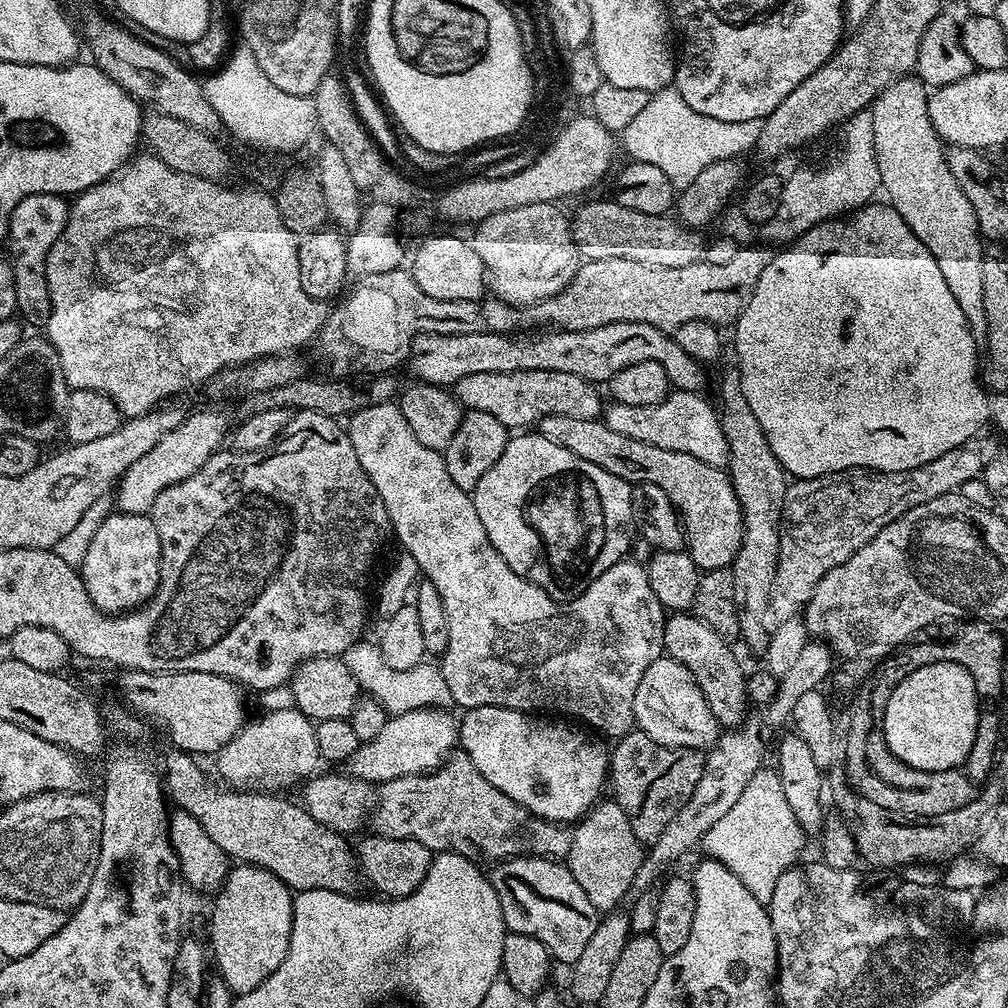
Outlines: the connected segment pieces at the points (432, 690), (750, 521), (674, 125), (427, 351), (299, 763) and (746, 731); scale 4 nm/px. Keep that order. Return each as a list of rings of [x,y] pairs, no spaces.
[[[368,638],[350,646],[350,650],[344,652],[342,659],[350,674],[354,674],[361,689],[371,699],[378,701],[384,707],[384,711],[391,715],[398,716],[419,708],[443,709],[452,704],[452,695],[446,686],[446,678],[442,678],[440,669],[435,663],[425,662],[410,670],[394,670],[394,666],[388,666],[386,658],[382,658],[379,643],[372,641],[371,644]]]
[[[739,371],[724,372],[720,376],[718,415],[722,434],[726,434],[728,443],[726,471],[732,480],[734,494],[738,494],[738,506],[744,519],[742,546],[730,565],[734,578],[734,602],[740,611],[743,643],[748,643],[756,654],[760,654],[768,647],[768,616],[772,612],[772,587],[778,566],[780,526],[784,518],[784,499],[790,477],[778,458],[774,458],[774,450],[770,450],[770,442],[762,426],[758,426],[758,418],[754,418],[750,402],[746,402]]]
[[[669,86],[649,95],[645,109],[624,128],[622,148],[629,152],[632,160],[658,166],[658,170],[670,178],[673,189],[682,190],[690,186],[706,166],[743,157],[743,152],[751,153],[756,146],[760,125],[759,120],[718,122],[718,118],[706,118],[706,114],[698,114],[698,110],[686,106],[686,98],[682,98],[675,87]]]
[[[612,322],[610,326],[598,326],[585,332],[562,332],[559,330],[544,330],[533,340],[516,340],[513,335],[498,332],[475,332],[474,334],[430,334],[418,336],[412,341],[408,356],[408,368],[417,381],[441,386],[455,386],[466,374],[498,374],[517,372],[518,370],[558,370],[566,374],[578,374],[593,384],[603,385],[618,370],[626,370],[626,366],[634,366],[637,362],[658,362],[662,370],[666,370],[669,385],[682,392],[700,392],[704,384],[705,365],[699,360],[690,358],[682,346],[678,346],[675,335],[662,331],[654,326],[646,326],[644,322]]]
[[[294,706],[274,710],[273,712],[265,711],[261,720],[245,723],[240,729],[240,733],[226,746],[222,746],[219,752],[215,753],[216,768],[220,771],[220,776],[227,785],[236,787],[240,790],[274,789],[280,790],[280,787],[286,784],[292,784],[295,780],[303,781],[311,777],[317,771],[316,767],[322,764],[320,751],[318,750],[318,738],[316,737],[316,724],[304,716]]]
[[[809,642],[802,650],[802,655],[796,659],[796,664],[792,665],[792,669],[779,677],[779,686],[773,700],[763,705],[765,725],[745,722],[739,728],[725,731],[712,745],[705,755],[702,778],[698,778],[694,794],[688,799],[686,806],[682,806],[682,810],[678,810],[678,814],[670,818],[666,830],[662,830],[662,834],[658,834],[656,841],[645,851],[642,866],[638,866],[638,874],[634,874],[633,893],[649,891],[653,887],[652,883],[656,879],[659,881],[675,860],[682,859],[695,844],[697,847],[710,830],[710,826],[714,826],[714,822],[719,822],[734,807],[734,802],[738,802],[742,790],[746,790],[746,782],[750,782],[750,778],[754,778],[754,774],[761,771],[763,764],[760,763],[764,760],[764,739],[768,736],[768,728],[776,728],[784,723],[787,725],[791,721],[798,698],[802,698],[802,694],[817,691],[821,687],[820,683],[823,680],[825,683],[832,676],[832,660],[834,661],[834,653],[827,643]]]

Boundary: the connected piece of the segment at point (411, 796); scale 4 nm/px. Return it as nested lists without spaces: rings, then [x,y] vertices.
[[[462,750],[453,751],[447,761],[433,772],[394,778],[379,785],[376,803],[370,813],[370,828],[377,836],[422,842],[422,846],[432,849],[436,854],[463,849],[465,844],[469,857],[485,856],[491,862],[512,860],[516,856],[564,858],[572,845],[572,832],[565,825],[543,820],[530,810],[518,806],[514,798],[506,798],[506,794],[502,794],[498,786],[490,786],[490,782],[486,782],[486,778],[478,774],[474,762],[470,762],[470,758]]]

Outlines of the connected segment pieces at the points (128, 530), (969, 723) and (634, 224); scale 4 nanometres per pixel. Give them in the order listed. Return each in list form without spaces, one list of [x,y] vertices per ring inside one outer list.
[[[113,511],[98,527],[78,571],[94,606],[103,612],[123,614],[145,604],[160,581],[160,539],[151,515]]]
[[[954,662],[927,664],[914,670],[914,674],[902,678],[902,682],[898,682],[897,689],[890,694],[884,718],[886,746],[911,768],[927,772],[941,772],[947,768],[959,769],[967,761],[974,746],[976,730],[980,726],[981,711],[982,701],[976,695],[974,678],[970,678],[970,670]]]
[[[615,199],[592,200],[584,204],[570,220],[572,237],[584,260],[598,258],[630,258],[630,262],[642,262],[646,266],[677,268],[699,264],[704,259],[705,237],[695,228],[687,228],[679,219],[665,214],[641,214],[638,210],[626,210]]]

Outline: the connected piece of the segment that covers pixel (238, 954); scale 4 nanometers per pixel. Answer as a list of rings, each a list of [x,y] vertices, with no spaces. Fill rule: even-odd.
[[[237,863],[235,866],[229,867],[228,877],[224,883],[220,885],[218,891],[215,893],[214,899],[216,901],[212,904],[212,948],[210,944],[210,956],[214,961],[214,968],[218,971],[219,979],[226,982],[226,986],[234,994],[243,994],[254,990],[258,986],[262,986],[262,982],[266,982],[266,978],[270,978],[270,974],[274,974],[274,970],[278,970],[278,966],[282,966],[282,958],[286,958],[286,950],[290,946],[290,934],[292,933],[292,889],[286,887],[280,879],[274,874],[270,874],[270,870],[259,868],[253,864]]]

